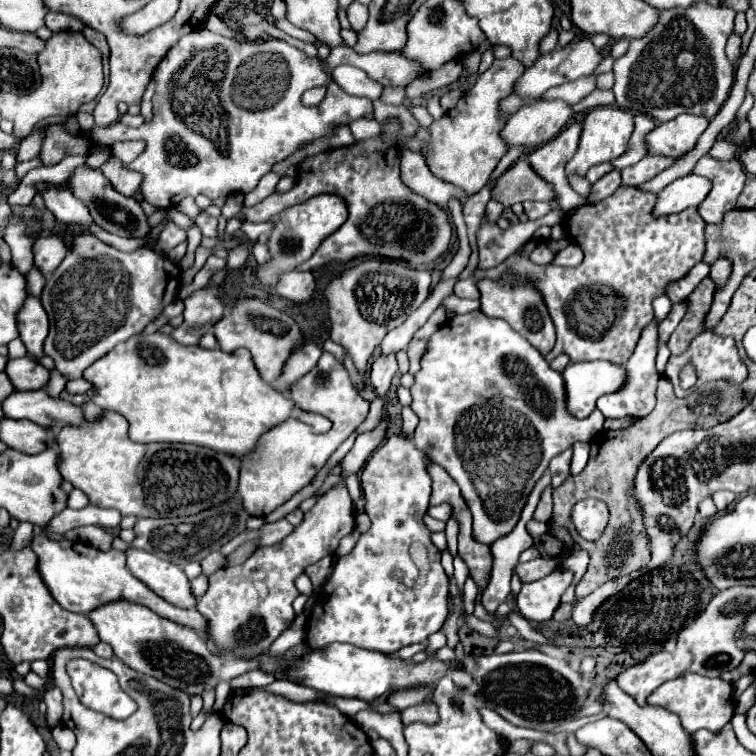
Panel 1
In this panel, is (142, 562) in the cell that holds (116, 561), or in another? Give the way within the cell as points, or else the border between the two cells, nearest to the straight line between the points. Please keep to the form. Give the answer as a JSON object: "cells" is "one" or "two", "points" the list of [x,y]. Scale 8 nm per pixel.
{"cells":"two","points":[[126,552],[127,566],[132,575],[140,578],[140,581],[151,587],[152,591],[156,592],[156,595],[176,606]]}

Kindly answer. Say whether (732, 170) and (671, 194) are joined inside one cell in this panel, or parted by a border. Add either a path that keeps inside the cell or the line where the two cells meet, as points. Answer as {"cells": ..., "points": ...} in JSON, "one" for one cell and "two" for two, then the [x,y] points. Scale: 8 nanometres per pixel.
{"cells":"two","points":[[691,174],[702,176],[709,180],[709,182],[712,182],[712,188],[708,196],[697,208]]}

